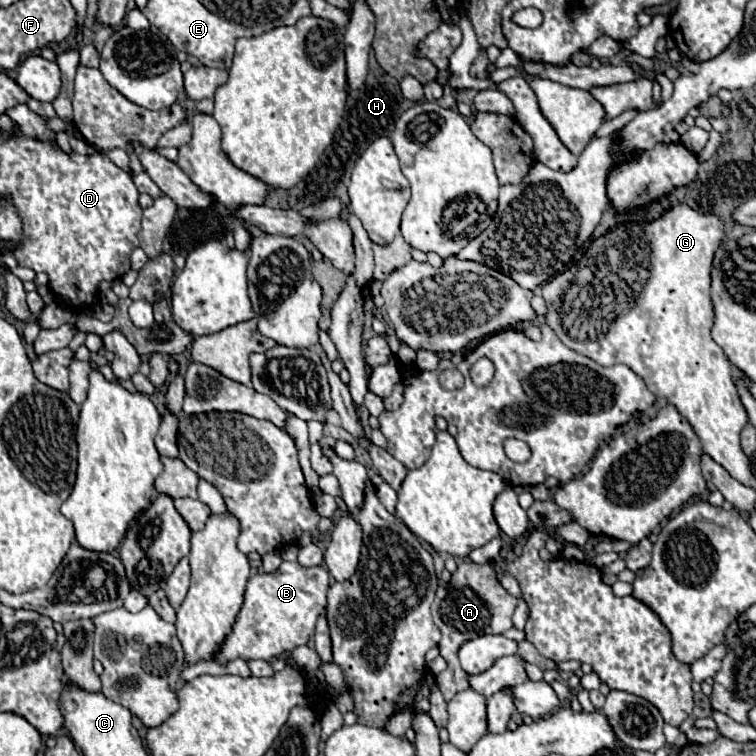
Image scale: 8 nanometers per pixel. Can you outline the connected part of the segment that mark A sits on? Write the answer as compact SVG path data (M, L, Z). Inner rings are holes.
M465 561L459 565L459 569L453 573L449 583L441 583L437 589L437 597L431 605L433 613L433 623L441 631L441 641L439 641L439 653L447 661L447 669L435 675L435 681L443 693L443 697L449 701L457 691L469 689L469 679L467 673L459 665L457 649L465 641L471 641L473 637L479 635L489 635L489 633L505 633L507 629L513 627L513 611L517 607L517 599L511 597L495 579L493 569L489 565L477 565L473 561Z

